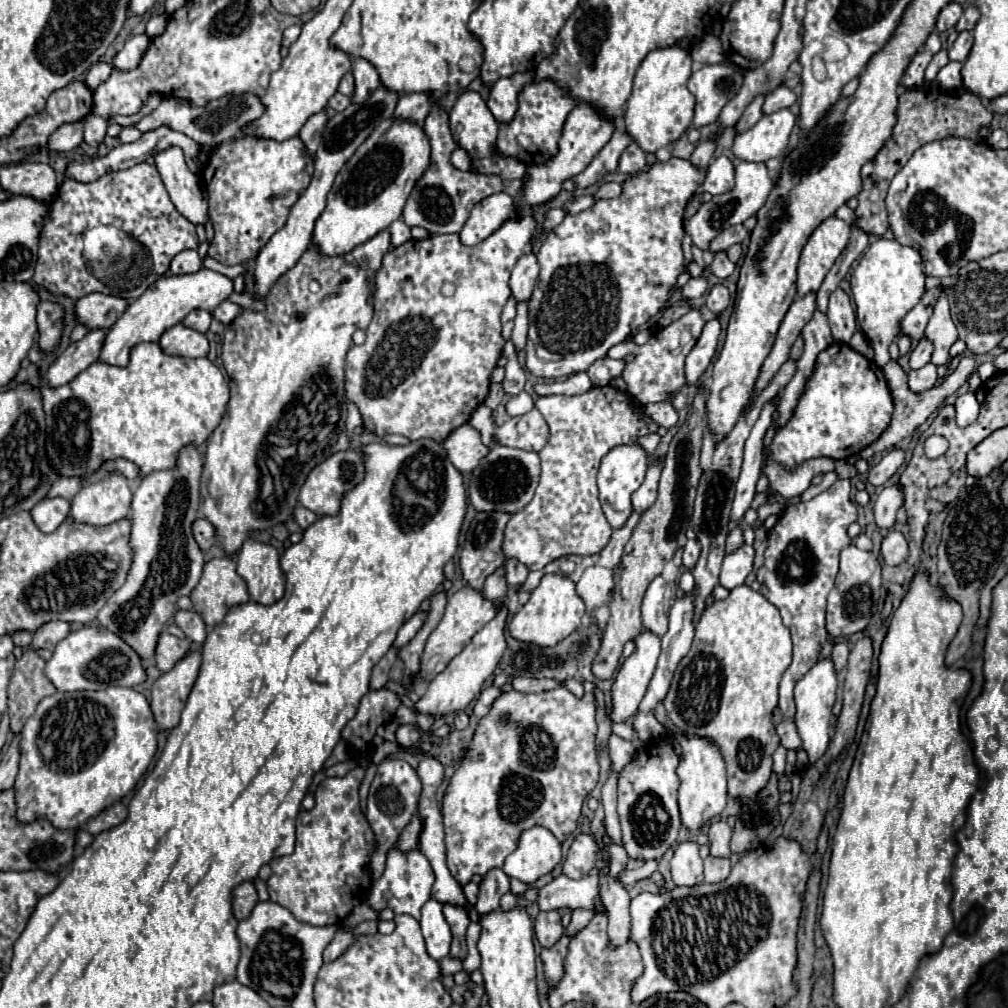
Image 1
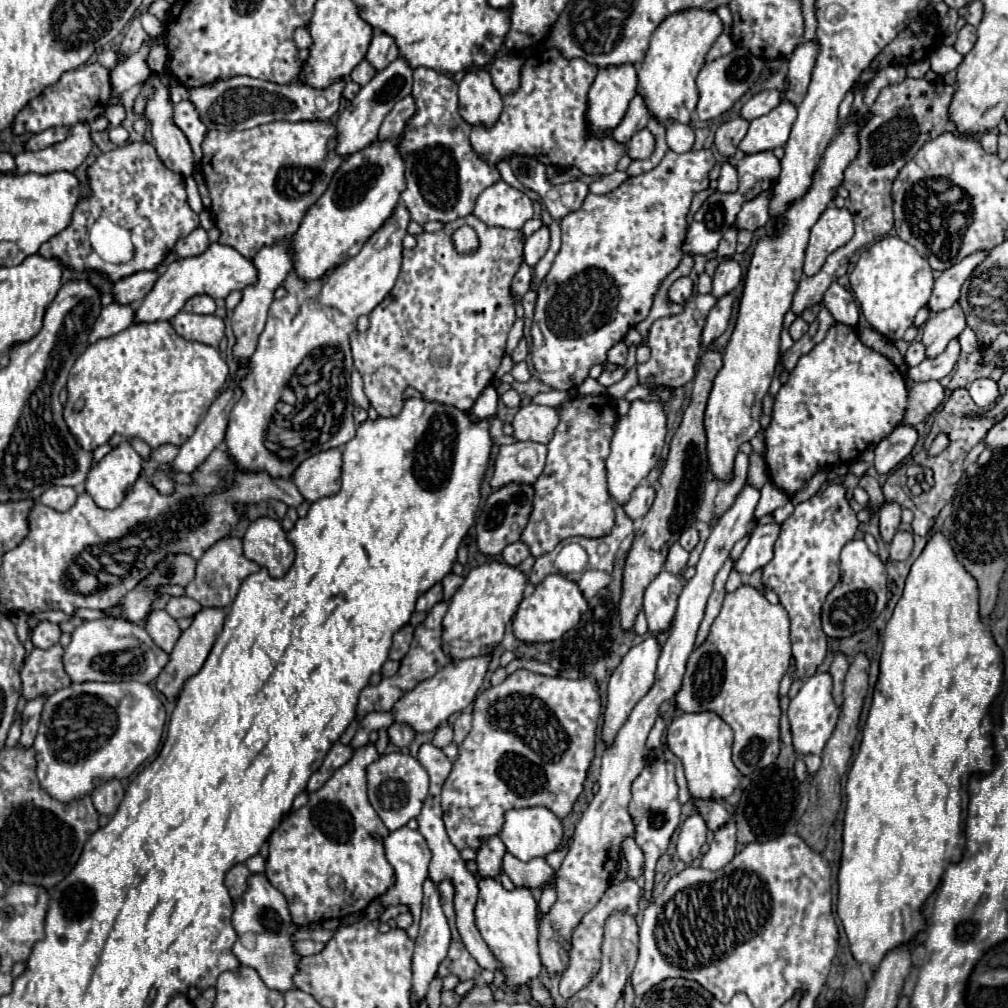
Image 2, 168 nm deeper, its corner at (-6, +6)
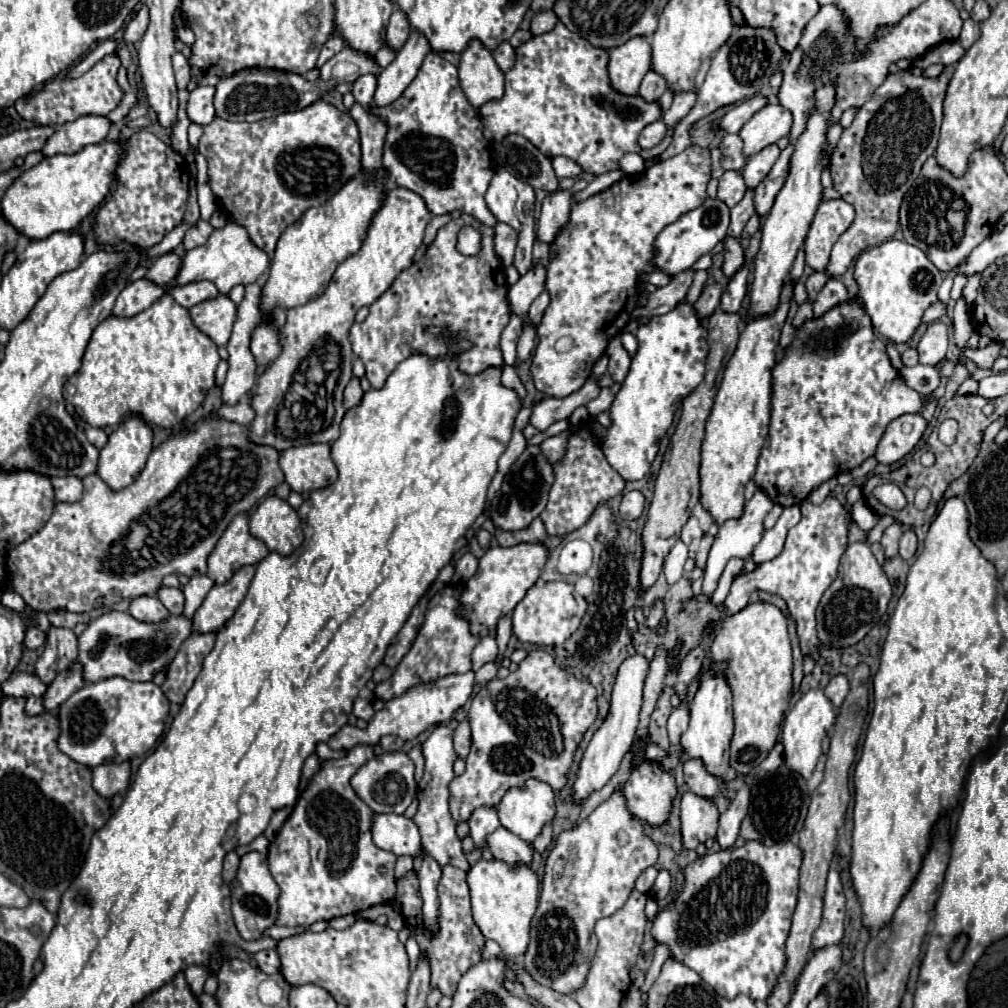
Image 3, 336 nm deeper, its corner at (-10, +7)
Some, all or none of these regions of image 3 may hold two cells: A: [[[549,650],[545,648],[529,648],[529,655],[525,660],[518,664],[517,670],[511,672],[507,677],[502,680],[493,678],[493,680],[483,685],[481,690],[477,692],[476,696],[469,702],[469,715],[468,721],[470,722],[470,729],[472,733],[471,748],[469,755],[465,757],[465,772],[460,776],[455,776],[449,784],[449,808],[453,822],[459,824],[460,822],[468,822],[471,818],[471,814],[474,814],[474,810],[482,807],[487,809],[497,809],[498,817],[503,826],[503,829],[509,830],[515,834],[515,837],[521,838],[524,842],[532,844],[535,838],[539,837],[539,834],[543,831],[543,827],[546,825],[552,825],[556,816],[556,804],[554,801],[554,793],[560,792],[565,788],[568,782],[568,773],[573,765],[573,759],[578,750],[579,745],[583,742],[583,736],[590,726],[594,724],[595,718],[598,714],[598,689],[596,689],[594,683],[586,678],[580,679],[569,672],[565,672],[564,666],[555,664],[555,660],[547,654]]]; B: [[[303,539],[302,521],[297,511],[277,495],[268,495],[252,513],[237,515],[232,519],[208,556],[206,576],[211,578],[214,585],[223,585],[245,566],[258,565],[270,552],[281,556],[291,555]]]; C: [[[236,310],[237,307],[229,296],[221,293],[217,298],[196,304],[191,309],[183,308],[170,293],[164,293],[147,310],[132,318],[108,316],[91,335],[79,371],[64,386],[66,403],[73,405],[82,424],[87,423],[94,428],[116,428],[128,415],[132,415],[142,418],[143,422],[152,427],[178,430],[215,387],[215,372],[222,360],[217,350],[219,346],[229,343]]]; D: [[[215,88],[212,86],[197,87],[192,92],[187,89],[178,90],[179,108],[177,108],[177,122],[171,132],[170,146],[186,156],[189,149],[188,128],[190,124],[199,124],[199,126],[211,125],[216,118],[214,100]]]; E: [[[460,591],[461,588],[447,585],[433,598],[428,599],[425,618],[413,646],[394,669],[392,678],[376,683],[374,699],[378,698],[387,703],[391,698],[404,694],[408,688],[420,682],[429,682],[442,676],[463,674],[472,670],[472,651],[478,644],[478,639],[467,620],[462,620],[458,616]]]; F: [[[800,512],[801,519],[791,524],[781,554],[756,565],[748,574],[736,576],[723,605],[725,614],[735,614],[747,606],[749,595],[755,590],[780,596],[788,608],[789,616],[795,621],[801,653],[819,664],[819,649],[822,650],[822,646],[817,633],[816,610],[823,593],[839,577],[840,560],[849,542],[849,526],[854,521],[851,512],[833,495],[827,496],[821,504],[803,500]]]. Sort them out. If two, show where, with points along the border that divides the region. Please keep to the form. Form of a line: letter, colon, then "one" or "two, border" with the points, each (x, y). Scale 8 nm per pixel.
A: two, border (554, 792), (543, 781), (530, 779), (523, 788), (511, 788), (502, 797), (497, 808)
B: two, border (249, 514), (249, 532), (264, 543), (269, 553)
C: two, border (189, 309), (188, 314), (192, 323), (218, 346)
D: two, border (190, 92), (185, 111), (191, 122)
E: one
F: one

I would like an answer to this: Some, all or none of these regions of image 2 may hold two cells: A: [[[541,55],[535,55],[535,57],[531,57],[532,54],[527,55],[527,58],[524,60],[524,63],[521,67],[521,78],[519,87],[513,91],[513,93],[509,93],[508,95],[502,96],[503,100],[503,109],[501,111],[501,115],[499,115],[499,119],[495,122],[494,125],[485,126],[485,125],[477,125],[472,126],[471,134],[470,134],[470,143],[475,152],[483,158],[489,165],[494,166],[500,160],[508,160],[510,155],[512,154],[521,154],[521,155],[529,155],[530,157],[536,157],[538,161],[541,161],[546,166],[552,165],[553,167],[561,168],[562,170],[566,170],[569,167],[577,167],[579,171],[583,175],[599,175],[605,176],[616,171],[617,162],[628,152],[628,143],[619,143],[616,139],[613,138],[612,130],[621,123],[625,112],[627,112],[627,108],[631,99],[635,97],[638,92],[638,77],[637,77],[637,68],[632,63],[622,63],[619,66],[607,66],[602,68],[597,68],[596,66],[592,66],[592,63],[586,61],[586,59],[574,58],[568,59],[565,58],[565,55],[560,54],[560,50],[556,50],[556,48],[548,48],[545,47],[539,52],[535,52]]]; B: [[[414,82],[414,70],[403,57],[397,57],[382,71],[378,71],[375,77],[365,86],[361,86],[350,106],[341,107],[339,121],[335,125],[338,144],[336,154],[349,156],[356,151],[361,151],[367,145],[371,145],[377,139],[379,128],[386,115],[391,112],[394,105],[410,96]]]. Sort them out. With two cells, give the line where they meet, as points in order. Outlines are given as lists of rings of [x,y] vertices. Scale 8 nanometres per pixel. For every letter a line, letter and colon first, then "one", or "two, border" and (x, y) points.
A: two, border (598, 68), (588, 88), (585, 116), (591, 133), (596, 136), (610, 133)
B: one

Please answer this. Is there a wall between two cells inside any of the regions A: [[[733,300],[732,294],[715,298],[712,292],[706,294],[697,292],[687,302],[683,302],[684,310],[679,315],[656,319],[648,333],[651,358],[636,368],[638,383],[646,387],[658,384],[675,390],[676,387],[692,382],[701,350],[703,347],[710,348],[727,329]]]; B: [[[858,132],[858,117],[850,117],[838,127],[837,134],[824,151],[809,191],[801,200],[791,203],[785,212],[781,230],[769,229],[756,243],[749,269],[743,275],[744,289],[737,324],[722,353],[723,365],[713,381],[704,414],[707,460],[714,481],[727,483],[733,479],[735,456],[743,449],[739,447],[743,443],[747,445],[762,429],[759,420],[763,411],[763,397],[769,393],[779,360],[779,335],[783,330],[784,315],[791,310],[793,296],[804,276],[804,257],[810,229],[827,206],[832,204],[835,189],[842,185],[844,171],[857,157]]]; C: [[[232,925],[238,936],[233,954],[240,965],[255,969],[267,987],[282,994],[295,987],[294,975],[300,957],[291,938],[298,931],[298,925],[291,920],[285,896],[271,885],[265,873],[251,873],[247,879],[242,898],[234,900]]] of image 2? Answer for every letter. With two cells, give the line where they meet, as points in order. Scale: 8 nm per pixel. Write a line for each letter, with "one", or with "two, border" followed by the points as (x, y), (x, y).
A: two, border (717, 298), (704, 320), (701, 333), (701, 343), (703, 346)
B: one
C: one

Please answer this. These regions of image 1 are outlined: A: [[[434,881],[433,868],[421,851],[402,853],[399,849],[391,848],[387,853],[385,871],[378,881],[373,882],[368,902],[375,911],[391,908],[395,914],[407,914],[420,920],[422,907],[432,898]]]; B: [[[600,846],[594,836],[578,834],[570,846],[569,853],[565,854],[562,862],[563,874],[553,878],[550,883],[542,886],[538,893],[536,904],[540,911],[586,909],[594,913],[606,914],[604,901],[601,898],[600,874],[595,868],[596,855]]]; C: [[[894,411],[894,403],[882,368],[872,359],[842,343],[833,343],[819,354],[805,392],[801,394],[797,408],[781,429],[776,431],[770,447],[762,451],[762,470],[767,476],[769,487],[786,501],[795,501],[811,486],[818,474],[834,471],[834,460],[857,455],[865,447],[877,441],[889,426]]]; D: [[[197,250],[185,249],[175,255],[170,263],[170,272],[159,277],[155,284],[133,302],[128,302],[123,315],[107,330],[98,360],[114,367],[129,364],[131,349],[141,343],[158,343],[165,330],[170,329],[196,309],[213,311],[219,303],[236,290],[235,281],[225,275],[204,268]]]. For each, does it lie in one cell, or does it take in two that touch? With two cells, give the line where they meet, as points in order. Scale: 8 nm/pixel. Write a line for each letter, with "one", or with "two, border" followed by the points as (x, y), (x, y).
A: one
B: two, border (594, 868), (579, 878), (563, 874)
C: two, border (770, 447), (770, 454), (787, 468), (791, 468), (808, 458), (830, 457), (833, 460)
D: two, border (203, 267), (188, 274), (169, 273)

